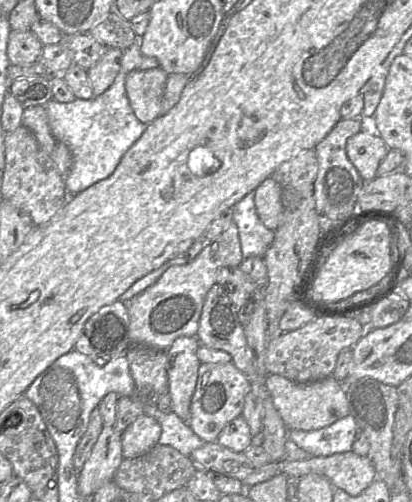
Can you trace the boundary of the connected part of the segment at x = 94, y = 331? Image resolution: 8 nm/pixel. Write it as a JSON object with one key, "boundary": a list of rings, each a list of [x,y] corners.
{"boundary":[[[120,300],[103,306],[98,312],[92,315],[85,322],[80,336],[75,343],[77,351],[93,359],[99,366],[104,366],[112,359],[126,356],[130,347],[129,313],[126,303]]]}

